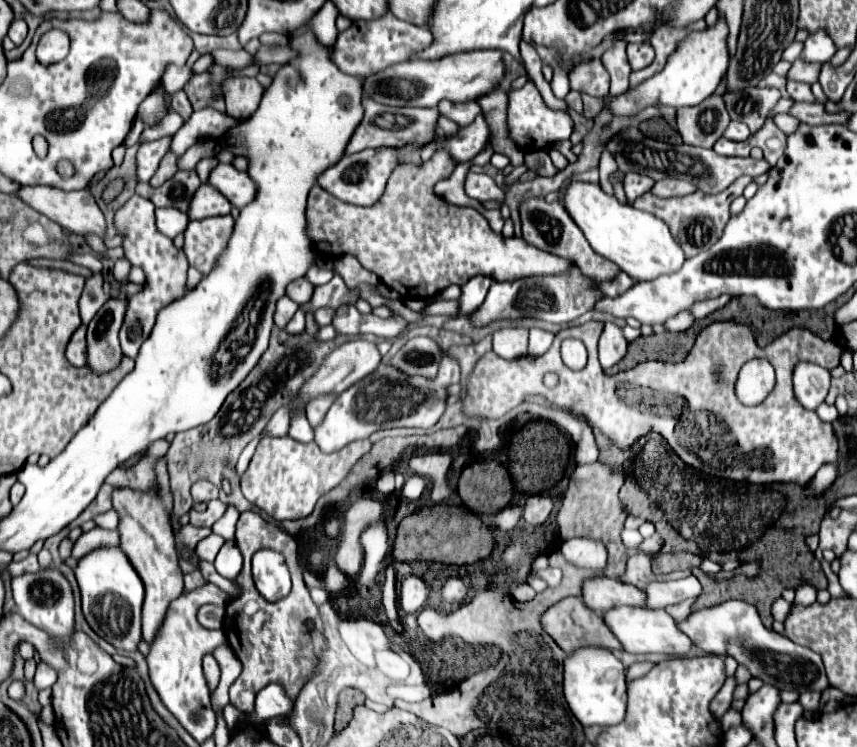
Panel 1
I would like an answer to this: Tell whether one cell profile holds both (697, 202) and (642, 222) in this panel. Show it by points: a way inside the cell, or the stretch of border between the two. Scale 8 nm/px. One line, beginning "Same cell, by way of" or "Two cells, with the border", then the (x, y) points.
Two cells, with the border (632, 204), (636, 209), (647, 211), (654, 215), (654, 217), (665, 221), (666, 225), (670, 228), (672, 237), (675, 237), (676, 240)

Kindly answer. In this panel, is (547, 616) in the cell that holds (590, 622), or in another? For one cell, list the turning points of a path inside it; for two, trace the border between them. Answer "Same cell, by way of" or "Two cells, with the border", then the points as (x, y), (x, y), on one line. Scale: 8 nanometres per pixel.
Same cell, by way of (577, 631), (554, 623)

